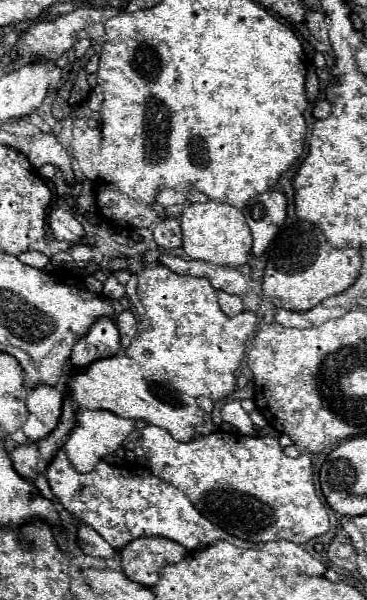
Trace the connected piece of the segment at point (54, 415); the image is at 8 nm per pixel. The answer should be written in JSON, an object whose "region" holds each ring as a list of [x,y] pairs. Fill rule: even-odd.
{"region":[[[34,386],[26,396],[28,420],[22,426],[22,432],[30,442],[46,438],[58,424],[62,414],[62,392],[54,386]]]}

